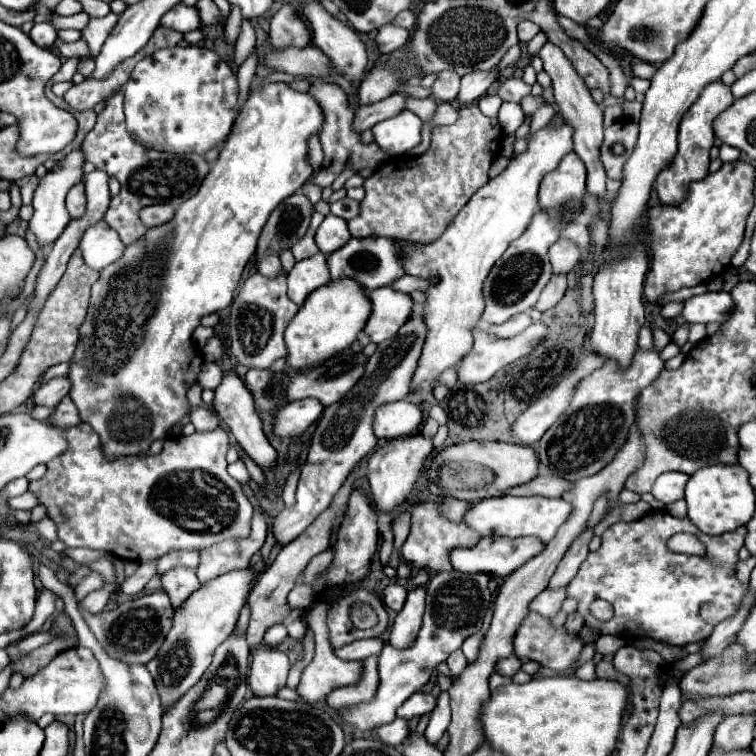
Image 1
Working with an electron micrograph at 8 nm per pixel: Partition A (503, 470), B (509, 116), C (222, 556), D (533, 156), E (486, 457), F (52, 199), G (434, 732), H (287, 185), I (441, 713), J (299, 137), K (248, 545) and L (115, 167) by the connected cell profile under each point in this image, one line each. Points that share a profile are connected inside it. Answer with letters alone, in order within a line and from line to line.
A E
B
C K
D
F
G I
H J
L

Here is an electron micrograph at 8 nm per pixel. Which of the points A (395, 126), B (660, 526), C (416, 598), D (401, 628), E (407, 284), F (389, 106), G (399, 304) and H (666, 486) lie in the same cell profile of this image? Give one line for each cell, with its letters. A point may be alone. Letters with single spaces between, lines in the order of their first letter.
A
B
C D
E
F
G
H

